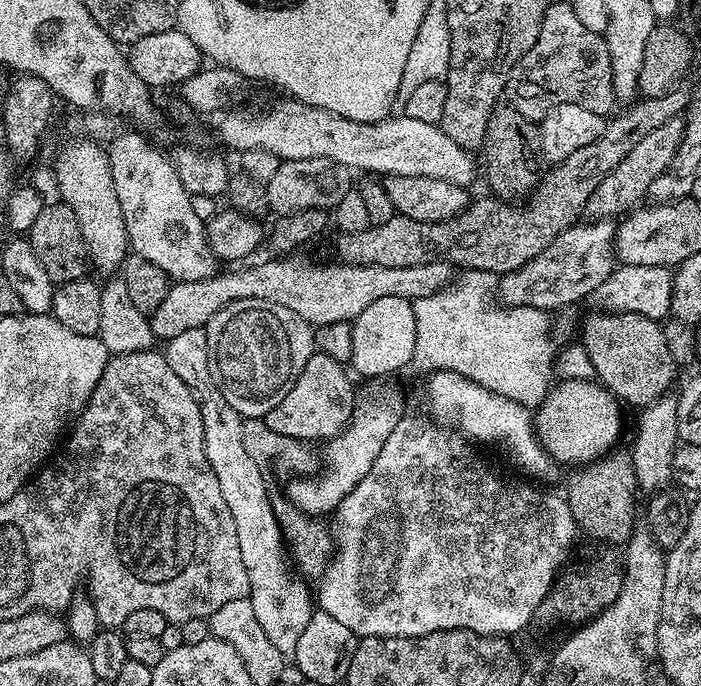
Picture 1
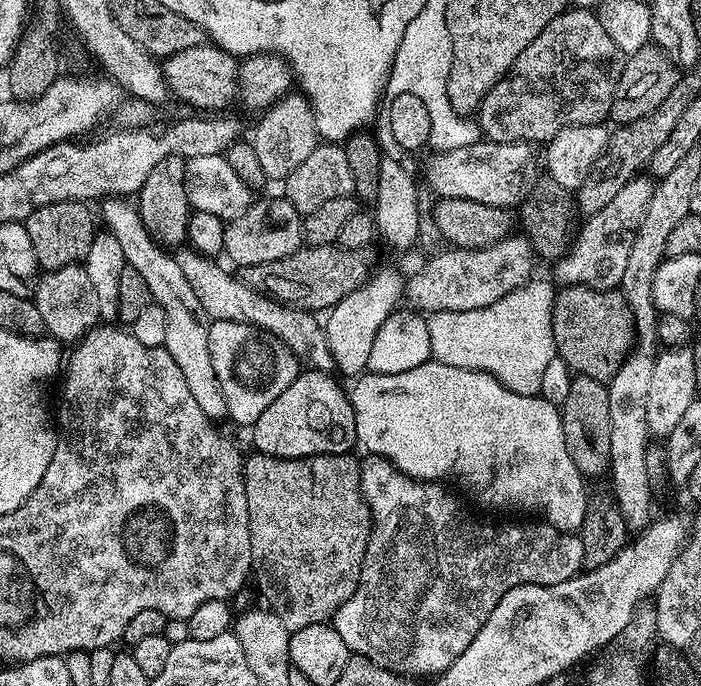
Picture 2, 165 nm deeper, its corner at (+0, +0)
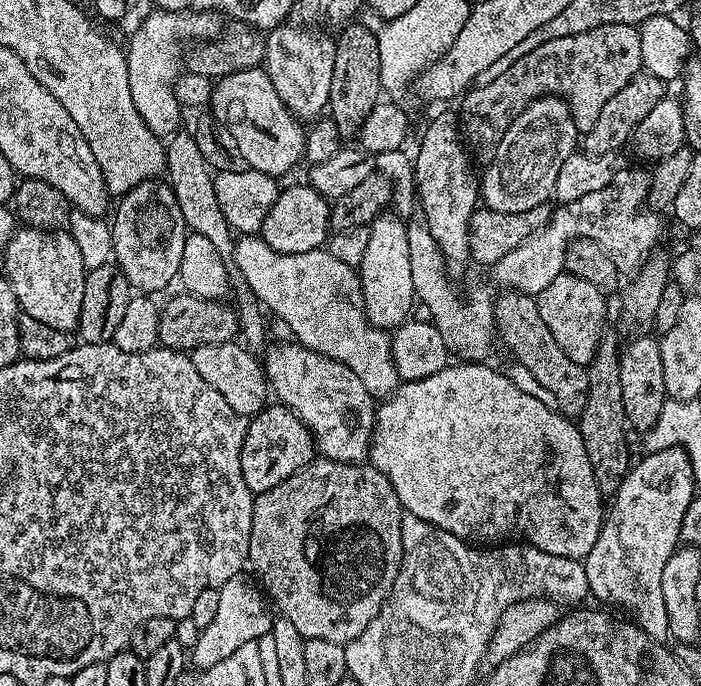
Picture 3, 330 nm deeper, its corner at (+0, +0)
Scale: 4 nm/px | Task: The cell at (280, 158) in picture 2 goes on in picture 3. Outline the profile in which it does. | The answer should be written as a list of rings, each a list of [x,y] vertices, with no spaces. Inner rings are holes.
[[[285,22],[267,33],[263,67],[274,82],[274,90],[278,90],[278,98],[286,102],[293,116],[301,122],[312,122],[323,117],[328,106],[336,41],[332,36],[303,36],[290,25]]]

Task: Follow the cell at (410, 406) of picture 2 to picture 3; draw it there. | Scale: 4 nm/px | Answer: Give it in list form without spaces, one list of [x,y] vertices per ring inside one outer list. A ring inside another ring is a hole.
[[[452,362],[447,368],[438,370],[438,374],[430,374],[430,378],[403,381],[396,391],[377,407],[370,463],[379,472],[386,474],[390,486],[394,486],[394,494],[398,494],[398,502],[404,507],[407,515],[422,518],[435,528],[454,534],[459,540],[484,546],[489,542],[504,542],[509,538],[519,537],[521,541],[546,554],[583,560],[590,554],[590,550],[594,550],[594,542],[598,542],[598,534],[602,530],[606,515],[606,500],[598,490],[590,458],[586,458],[586,446],[582,442],[580,429],[569,417],[561,416],[551,403],[543,404],[534,393],[519,388],[510,377],[503,376],[502,373],[487,368],[488,366],[484,362]]]

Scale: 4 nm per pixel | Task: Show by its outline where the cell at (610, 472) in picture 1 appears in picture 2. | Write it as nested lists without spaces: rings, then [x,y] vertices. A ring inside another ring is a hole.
[[[576,374],[571,377],[564,392],[564,404],[559,405],[562,434],[566,438],[566,450],[574,458],[574,466],[585,474],[604,472],[610,454],[610,398],[608,386],[603,380],[586,378]]]

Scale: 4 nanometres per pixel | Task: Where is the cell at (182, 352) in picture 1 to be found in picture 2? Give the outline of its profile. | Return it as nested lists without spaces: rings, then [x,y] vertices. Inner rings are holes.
[[[110,196],[99,201],[98,216],[103,227],[118,243],[122,245],[124,263],[127,267],[138,270],[142,278],[146,278],[146,286],[152,295],[152,303],[162,306],[166,314],[166,338],[163,348],[174,358],[178,370],[182,370],[182,378],[186,378],[186,386],[190,386],[190,394],[198,401],[198,406],[208,416],[223,417],[227,413],[226,398],[222,398],[222,386],[218,382],[218,374],[214,374],[214,366],[210,362],[210,330],[206,310],[202,310],[202,302],[198,302],[198,294],[194,294],[190,282],[186,282],[186,274],[182,274],[182,266],[175,255],[152,240],[139,216],[137,205],[123,196]]]

